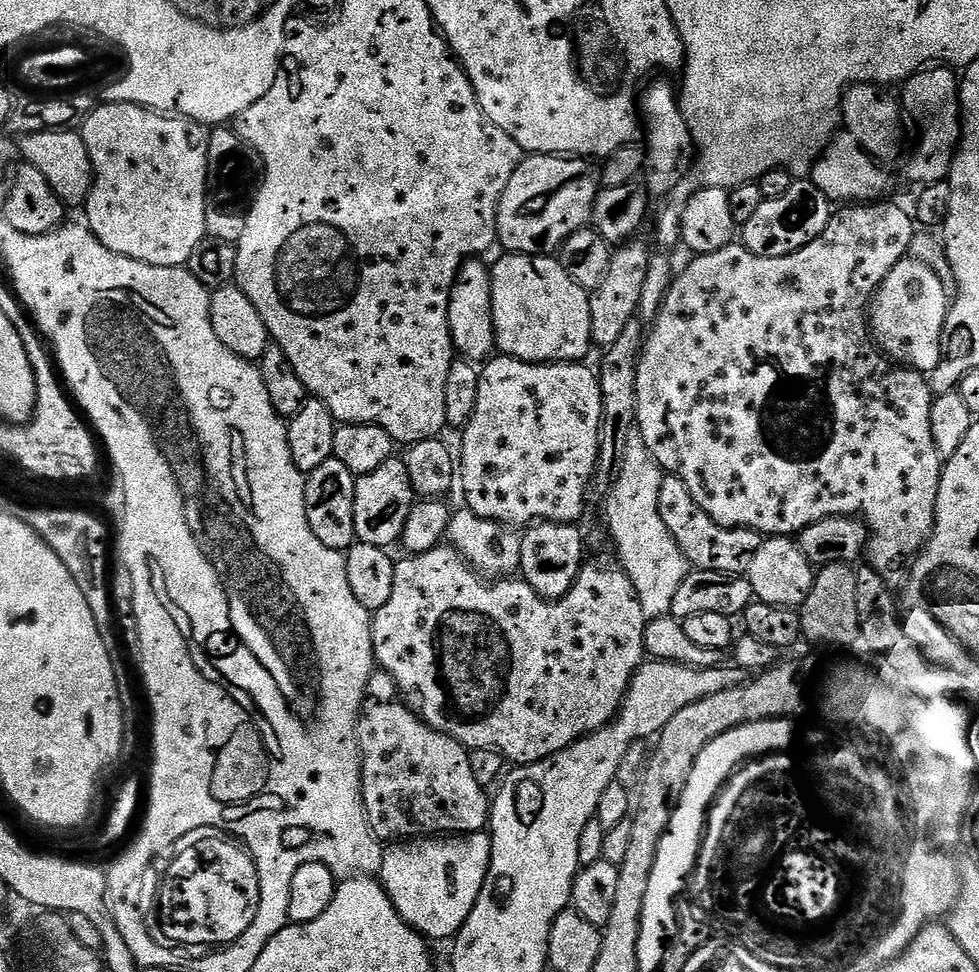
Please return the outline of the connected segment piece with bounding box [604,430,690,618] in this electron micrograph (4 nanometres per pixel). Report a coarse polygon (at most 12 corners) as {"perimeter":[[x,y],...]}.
{"perimeter":[[639,430],[604,516],[645,617],[668,616],[690,565],[666,530],[666,476]]}

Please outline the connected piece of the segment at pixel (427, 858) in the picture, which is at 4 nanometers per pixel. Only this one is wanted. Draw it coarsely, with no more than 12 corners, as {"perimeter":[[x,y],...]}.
{"perimeter":[[491,835],[384,853],[378,879],[429,941],[451,941],[484,885]]}

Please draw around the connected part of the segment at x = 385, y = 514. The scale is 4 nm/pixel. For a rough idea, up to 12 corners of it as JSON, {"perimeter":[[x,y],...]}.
{"perimeter":[[389,458],[359,477],[359,543],[401,543],[418,497],[407,463]]}

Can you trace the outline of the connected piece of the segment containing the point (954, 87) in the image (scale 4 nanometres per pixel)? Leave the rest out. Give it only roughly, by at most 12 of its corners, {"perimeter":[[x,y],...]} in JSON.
{"perimeter":[[925,66],[903,81],[920,127],[904,172],[943,184],[960,143],[960,80]]}

